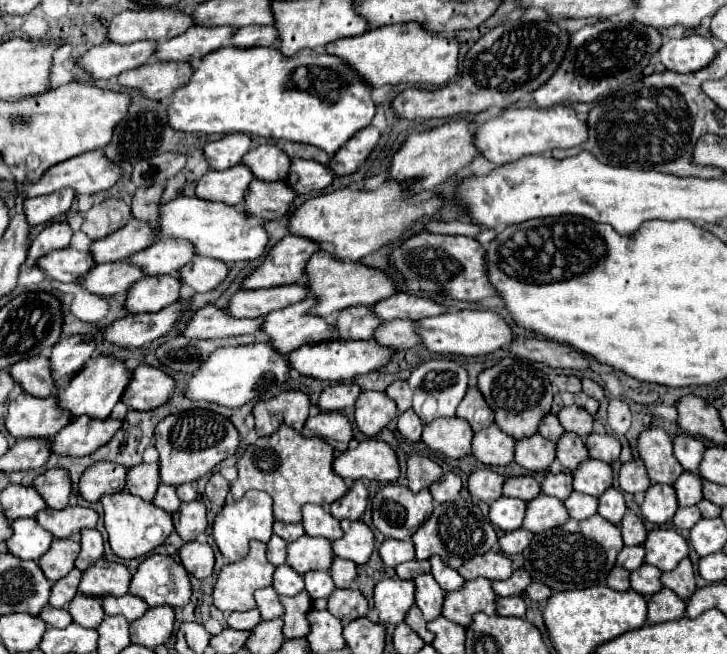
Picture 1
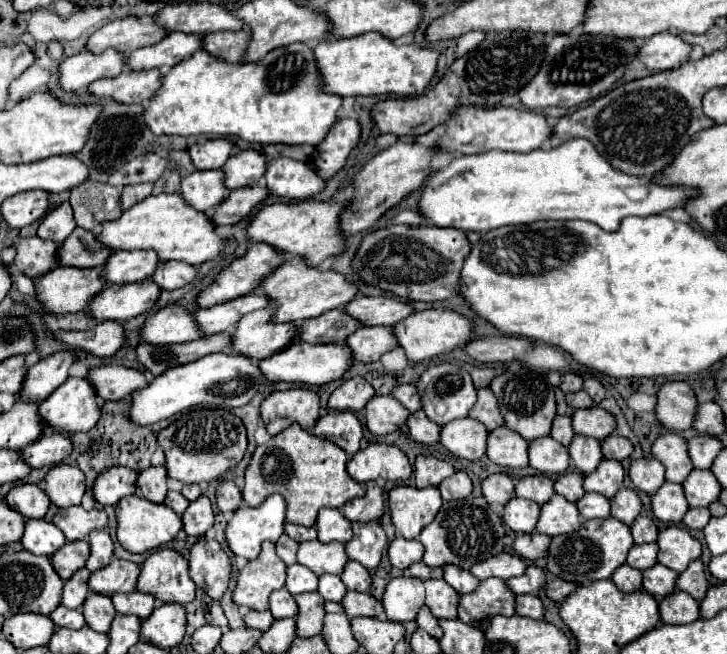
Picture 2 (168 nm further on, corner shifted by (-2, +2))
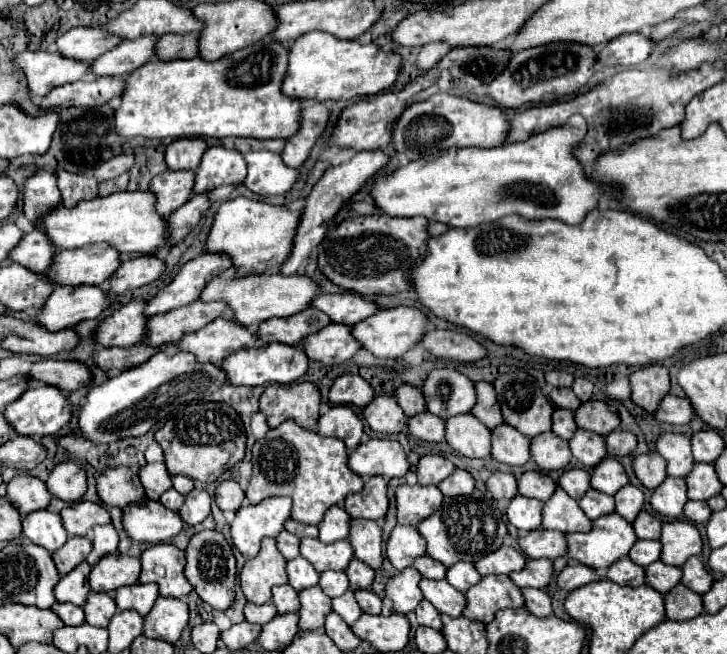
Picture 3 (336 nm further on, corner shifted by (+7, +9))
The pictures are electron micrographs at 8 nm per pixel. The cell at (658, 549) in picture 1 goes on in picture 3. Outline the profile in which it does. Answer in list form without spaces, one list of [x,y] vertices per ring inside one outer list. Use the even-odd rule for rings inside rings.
[[[668,521],[662,527],[662,561],[682,567],[688,557],[702,553],[702,535],[688,521]]]

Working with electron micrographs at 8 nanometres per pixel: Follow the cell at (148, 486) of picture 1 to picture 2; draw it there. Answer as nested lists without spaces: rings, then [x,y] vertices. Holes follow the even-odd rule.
[[[151,466],[137,476],[137,494],[149,502],[163,502],[167,494],[165,466]]]

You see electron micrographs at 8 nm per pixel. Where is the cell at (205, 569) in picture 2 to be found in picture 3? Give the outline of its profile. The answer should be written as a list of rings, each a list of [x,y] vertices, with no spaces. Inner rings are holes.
[[[202,531],[196,533],[186,549],[186,577],[194,585],[194,591],[200,595],[202,601],[212,605],[214,609],[228,609],[234,603],[234,585],[238,577],[236,559],[232,547],[224,539],[220,531]]]

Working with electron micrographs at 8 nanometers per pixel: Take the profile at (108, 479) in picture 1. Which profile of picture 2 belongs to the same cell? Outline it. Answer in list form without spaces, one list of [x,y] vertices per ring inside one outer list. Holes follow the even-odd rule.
[[[105,468],[97,474],[97,480],[93,482],[93,496],[103,506],[115,506],[119,498],[137,492],[135,480],[137,472],[133,472],[131,468]]]

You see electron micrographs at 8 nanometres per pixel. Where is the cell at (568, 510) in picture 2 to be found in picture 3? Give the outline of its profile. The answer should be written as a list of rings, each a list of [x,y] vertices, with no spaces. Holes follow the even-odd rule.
[[[558,487],[552,499],[544,503],[542,527],[566,527],[566,531],[562,533],[576,533],[576,531],[590,531],[592,521],[580,509],[578,501]]]

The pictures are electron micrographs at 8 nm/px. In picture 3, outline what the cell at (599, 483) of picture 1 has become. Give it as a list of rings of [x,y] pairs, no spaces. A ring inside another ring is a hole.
[[[606,457],[592,471],[592,489],[602,491],[606,495],[614,495],[618,489],[628,485],[628,475],[618,459]]]

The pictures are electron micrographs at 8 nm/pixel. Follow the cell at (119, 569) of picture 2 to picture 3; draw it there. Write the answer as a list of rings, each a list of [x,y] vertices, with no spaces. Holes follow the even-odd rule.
[[[108,555],[102,557],[90,573],[92,591],[114,591],[124,585],[136,583],[140,577],[140,561],[128,555]]]

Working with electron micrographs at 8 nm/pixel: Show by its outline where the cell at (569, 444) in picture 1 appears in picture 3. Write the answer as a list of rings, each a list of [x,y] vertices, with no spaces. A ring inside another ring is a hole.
[[[578,429],[576,435],[572,437],[570,449],[574,459],[578,459],[584,467],[596,467],[608,455],[606,437],[596,435],[592,431],[582,431],[582,429]]]

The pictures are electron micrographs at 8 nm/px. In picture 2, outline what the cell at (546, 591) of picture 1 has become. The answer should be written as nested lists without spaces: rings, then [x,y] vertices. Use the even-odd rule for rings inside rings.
[[[555,578],[555,580],[551,580],[551,582],[545,584],[545,596],[551,598],[551,600],[555,600],[555,602],[563,602],[575,588],[577,588],[575,584],[569,584],[565,580],[557,580]]]

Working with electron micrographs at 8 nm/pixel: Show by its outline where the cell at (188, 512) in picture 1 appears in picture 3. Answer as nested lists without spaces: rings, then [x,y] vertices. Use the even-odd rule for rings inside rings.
[[[202,487],[192,489],[192,493],[186,495],[186,501],[178,513],[184,519],[184,523],[188,523],[188,525],[202,523],[210,515],[210,501],[208,501],[206,489],[202,489]]]

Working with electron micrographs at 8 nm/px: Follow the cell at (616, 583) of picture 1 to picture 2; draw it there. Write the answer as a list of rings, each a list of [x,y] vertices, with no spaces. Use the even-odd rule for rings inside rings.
[[[621,564],[621,568],[617,568],[617,572],[613,572],[611,580],[615,582],[615,586],[621,592],[635,592],[641,590],[641,572],[631,568],[629,564]]]

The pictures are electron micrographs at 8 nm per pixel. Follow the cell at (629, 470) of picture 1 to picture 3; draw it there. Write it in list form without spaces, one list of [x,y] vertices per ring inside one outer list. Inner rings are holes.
[[[646,453],[646,455],[638,455],[634,459],[634,471],[636,477],[640,479],[640,483],[648,489],[656,489],[668,475],[666,475],[666,459],[662,455],[654,453]]]

